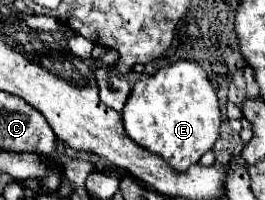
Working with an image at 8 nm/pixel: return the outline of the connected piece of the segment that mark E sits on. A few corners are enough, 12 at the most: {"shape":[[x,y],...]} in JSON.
{"shape":[[198,63],[134,85],[122,121],[134,143],[186,171],[222,117]]}

